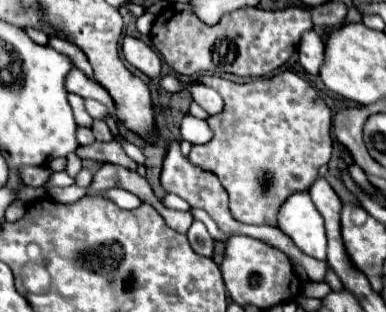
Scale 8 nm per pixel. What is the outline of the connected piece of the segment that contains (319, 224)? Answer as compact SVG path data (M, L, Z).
M308 192L292 194L278 212L278 228L292 238L296 248L316 260L326 260L324 218L312 204Z

